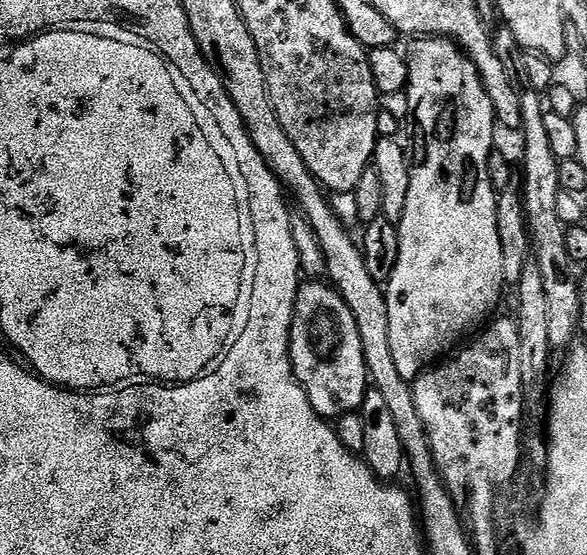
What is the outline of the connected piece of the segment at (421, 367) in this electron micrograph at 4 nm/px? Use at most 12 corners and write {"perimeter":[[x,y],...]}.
{"perimeter":[[420,37],[390,354],[418,378],[506,290],[478,69]]}

